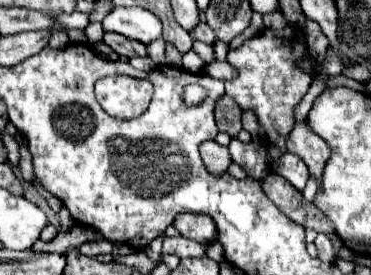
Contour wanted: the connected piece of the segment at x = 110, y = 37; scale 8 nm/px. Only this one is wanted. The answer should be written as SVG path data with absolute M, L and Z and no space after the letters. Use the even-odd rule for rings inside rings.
M105 33L103 37L103 43L109 45L115 53L119 53L121 57L145 57L147 51L145 51L145 45L139 43L139 41L133 41L133 39L127 39L123 35L117 35L117 33Z

